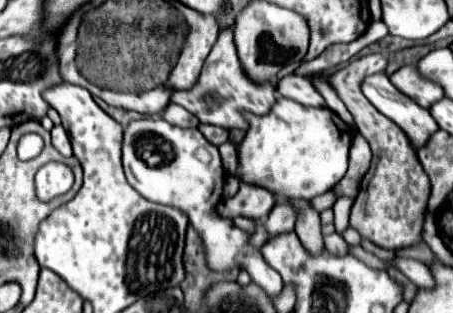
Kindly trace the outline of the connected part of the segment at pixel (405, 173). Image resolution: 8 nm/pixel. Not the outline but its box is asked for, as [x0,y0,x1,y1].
[329,53,431,249]

